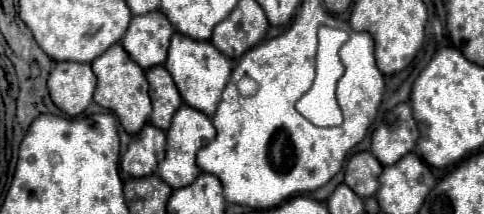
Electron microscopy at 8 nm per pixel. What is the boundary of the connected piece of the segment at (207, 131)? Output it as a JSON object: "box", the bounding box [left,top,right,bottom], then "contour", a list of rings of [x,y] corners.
{"box":[159,106,215,190],"contour":[[[181,106],[171,122],[171,128],[167,132],[167,154],[165,158],[159,162],[159,176],[163,178],[163,182],[167,182],[173,190],[189,186],[201,172],[195,164],[195,156],[197,150],[203,148],[215,138],[215,127],[212,123],[212,117],[205,116],[203,112],[191,108],[191,106]]]}

